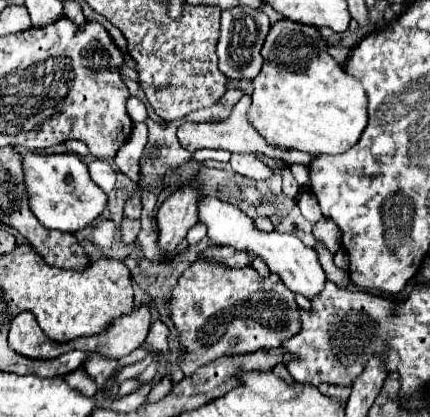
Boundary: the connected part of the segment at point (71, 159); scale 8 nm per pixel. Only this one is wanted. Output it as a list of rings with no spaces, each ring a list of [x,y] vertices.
[[[74,153],[60,155],[24,155],[24,175],[30,193],[30,209],[38,221],[56,231],[76,233],[102,215],[108,203],[108,195],[92,181],[86,163]]]

